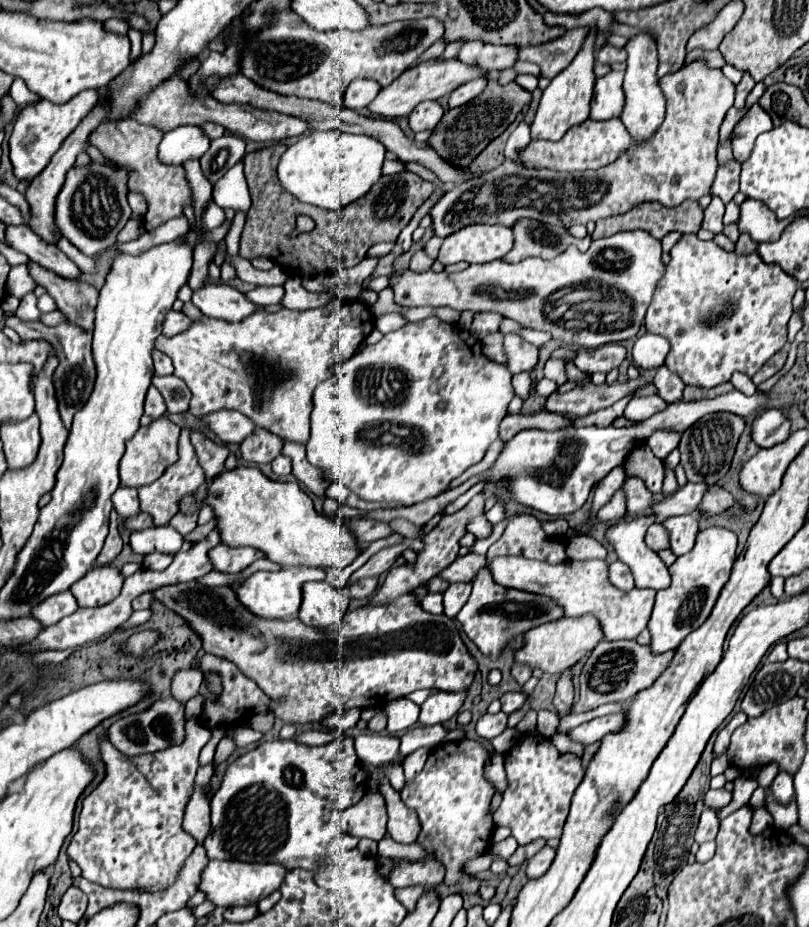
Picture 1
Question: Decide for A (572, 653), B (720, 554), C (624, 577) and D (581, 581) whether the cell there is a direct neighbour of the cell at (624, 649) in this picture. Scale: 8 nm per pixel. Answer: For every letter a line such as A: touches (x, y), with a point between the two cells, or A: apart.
A: touches (596, 644)
B: touches (660, 652)
C: apart
D: touches (618, 639)

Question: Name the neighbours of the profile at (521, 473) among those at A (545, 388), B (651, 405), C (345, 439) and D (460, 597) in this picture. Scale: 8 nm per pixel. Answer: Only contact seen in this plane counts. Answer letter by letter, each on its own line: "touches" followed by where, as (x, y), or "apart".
A: apart
B: touches (652, 415)
C: touches (423, 499)
D: apart

